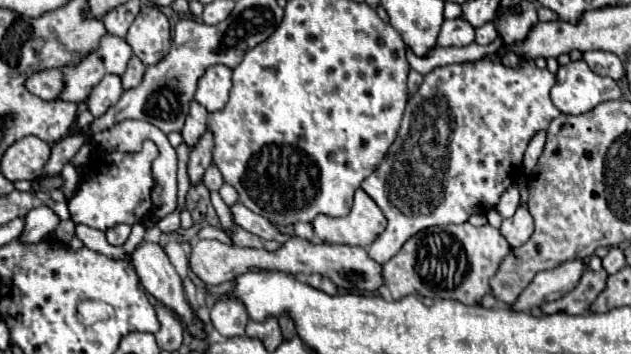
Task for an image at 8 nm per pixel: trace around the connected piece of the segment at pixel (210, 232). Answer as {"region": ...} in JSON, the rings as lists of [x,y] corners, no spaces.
{"region":[[[211,226],[203,227],[199,231],[198,237],[200,239],[217,239],[223,243],[228,244],[228,245],[233,244],[230,237],[223,230],[217,229],[217,228],[211,227]]]}

